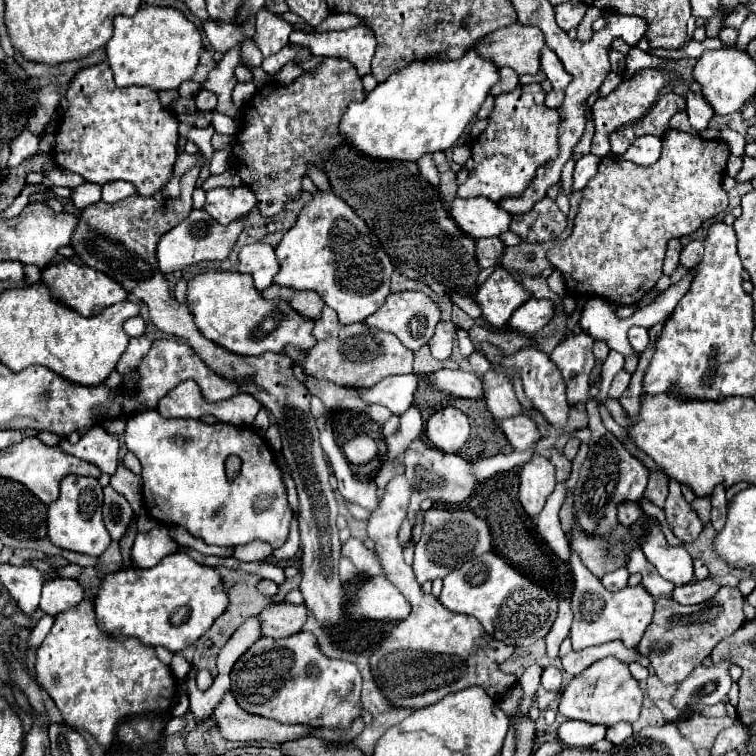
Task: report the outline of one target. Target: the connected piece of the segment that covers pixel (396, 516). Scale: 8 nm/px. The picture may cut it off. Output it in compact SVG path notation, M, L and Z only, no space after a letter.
M395 475L385 489L385 497L381 501L381 505L377 507L377 511L373 513L371 521L369 521L369 537L375 541L375 553L379 555L379 559L383 561L381 567L387 573L387 577L415 577L413 569L403 561L403 547L397 539L397 531L401 527L401 521L407 515L407 507L409 507L409 495L411 495L411 485L407 481L405 475Z

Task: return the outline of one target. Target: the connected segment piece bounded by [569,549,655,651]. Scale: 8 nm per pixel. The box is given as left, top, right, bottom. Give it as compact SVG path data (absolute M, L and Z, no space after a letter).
M571 549L571 569L575 575L575 589L571 597L571 611L573 611L573 625L571 625L571 641L573 651L581 651L589 645L603 645L609 641L623 641L625 647L637 647L639 639L643 637L645 629L653 617L655 599L647 593L645 587L625 587L617 593L607 591L601 581L589 573L589 569L581 563L579 555Z

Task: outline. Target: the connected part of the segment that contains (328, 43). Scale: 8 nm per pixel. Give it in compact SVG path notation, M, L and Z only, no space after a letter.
M357 25L345 31L329 31L321 35L293 31L289 37L289 45L307 47L315 57L347 59L355 65L361 77L371 73L371 59L375 55L375 37L373 31L365 25Z

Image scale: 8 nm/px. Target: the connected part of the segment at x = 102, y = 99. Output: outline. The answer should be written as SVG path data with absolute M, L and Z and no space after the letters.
M99 63L87 67L75 75L67 89L69 111L63 115L61 127L57 131L57 145L53 159L59 167L79 173L85 181L105 185L111 181L127 181L133 183L137 193L143 197L155 195L161 187L165 187L173 177L173 163L177 157L177 139L179 139L179 121L175 115L159 103L157 93L145 87L123 87L113 85L113 73L107 63Z

